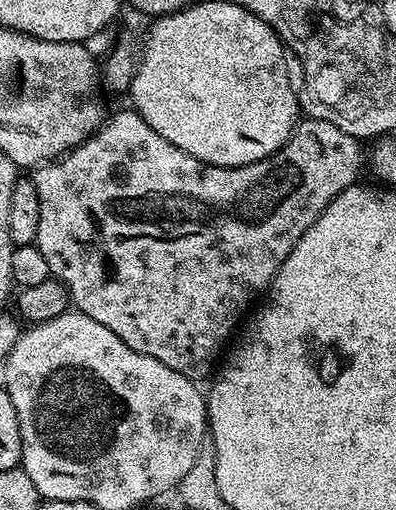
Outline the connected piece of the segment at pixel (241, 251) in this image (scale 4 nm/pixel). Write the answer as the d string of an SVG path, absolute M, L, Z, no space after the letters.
M125 107L111 117L112 114L92 136L81 145L75 145L63 157L35 166L31 174L34 191L38 191L38 235L34 243L46 258L52 277L66 287L75 312L86 314L94 319L94 323L102 323L102 327L110 327L126 347L150 355L150 359L158 359L158 363L166 363L166 367L174 367L174 371L199 382L200 377L207 378L213 372L212 360L221 356L220 348L224 344L229 344L232 328L241 324L240 316L249 312L248 304L255 299L256 293L263 294L271 285L282 263L294 251L298 239L306 235L308 228L324 214L324 208L335 197L361 180L360 168L365 168L366 153L363 148L360 150L361 142L357 138L346 135L346 131L334 127L334 123L304 119L288 136L288 142L266 159L231 167L209 165L194 159L194 155L186 155L186 151L174 147L174 143L166 143L166 139L162 139L162 135L158 135L158 131L154 131L154 127L150 127L150 123L131 107Z

